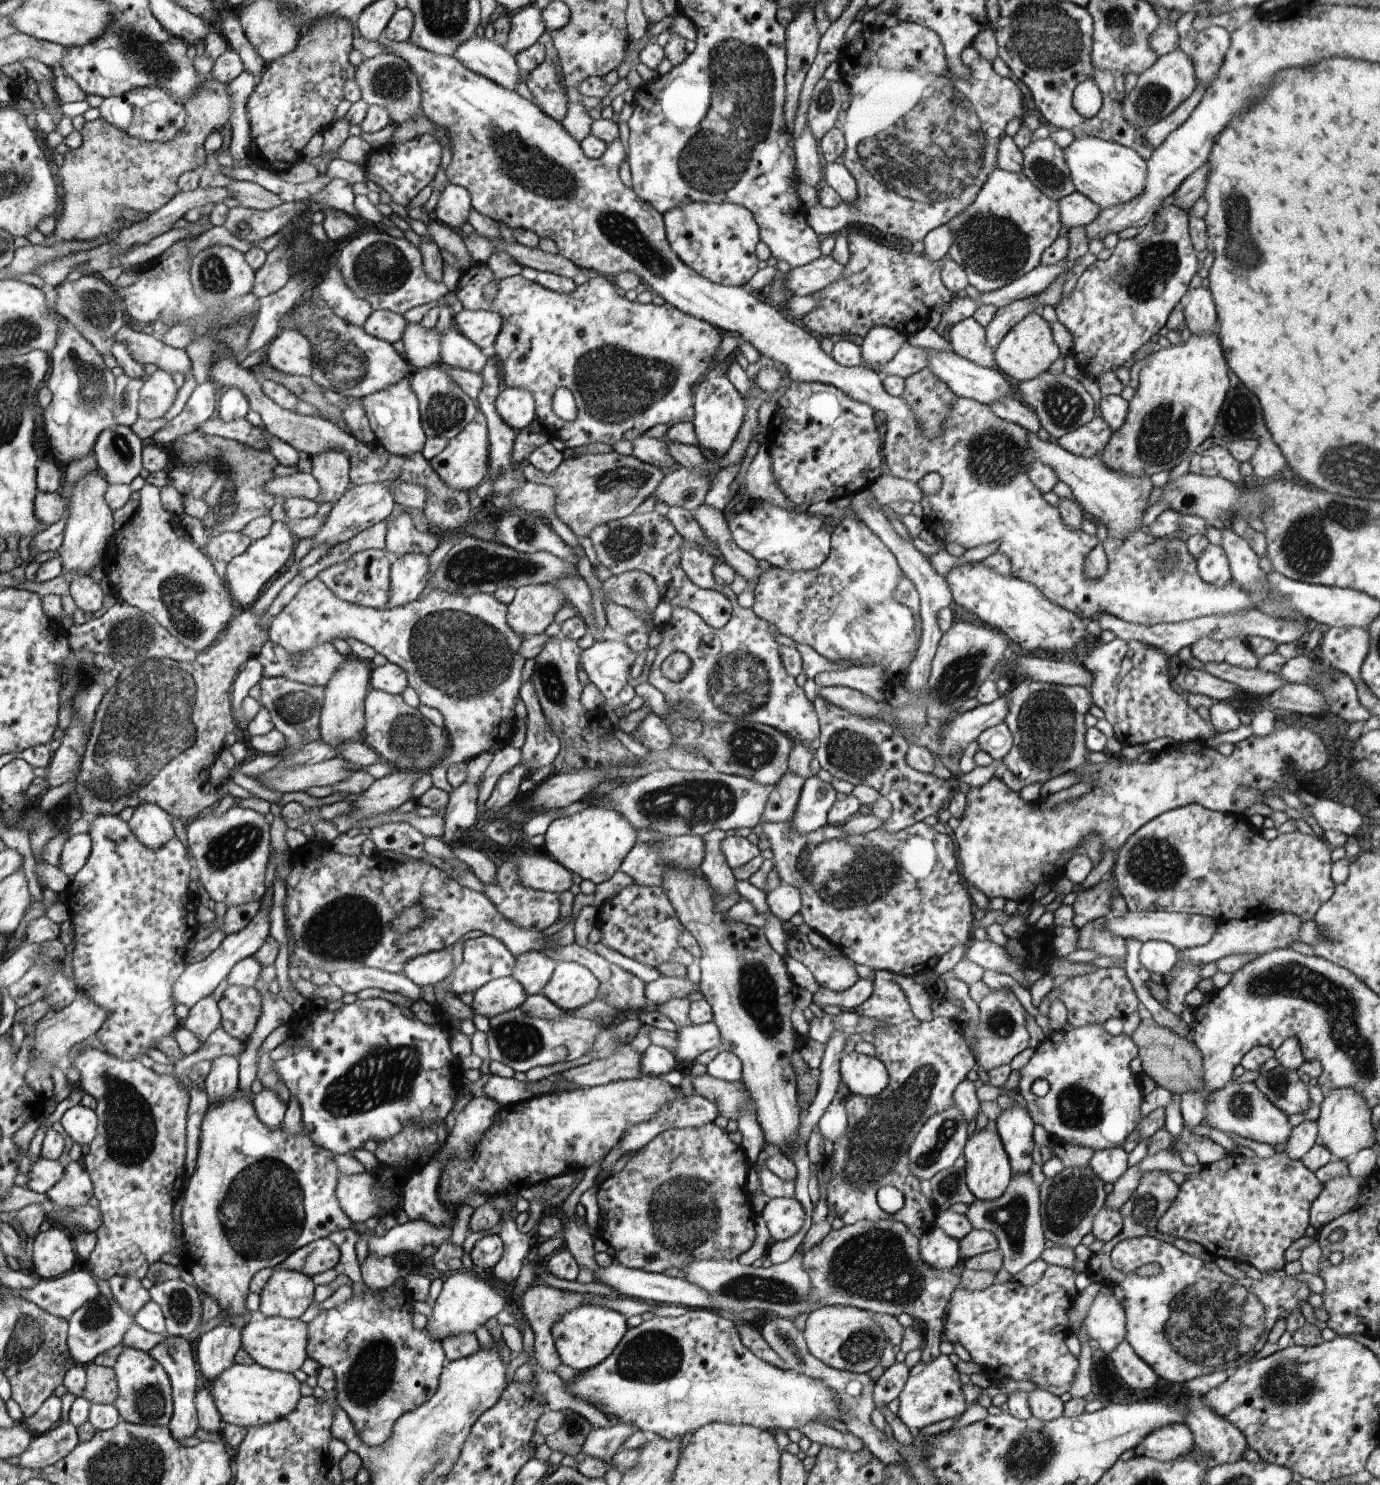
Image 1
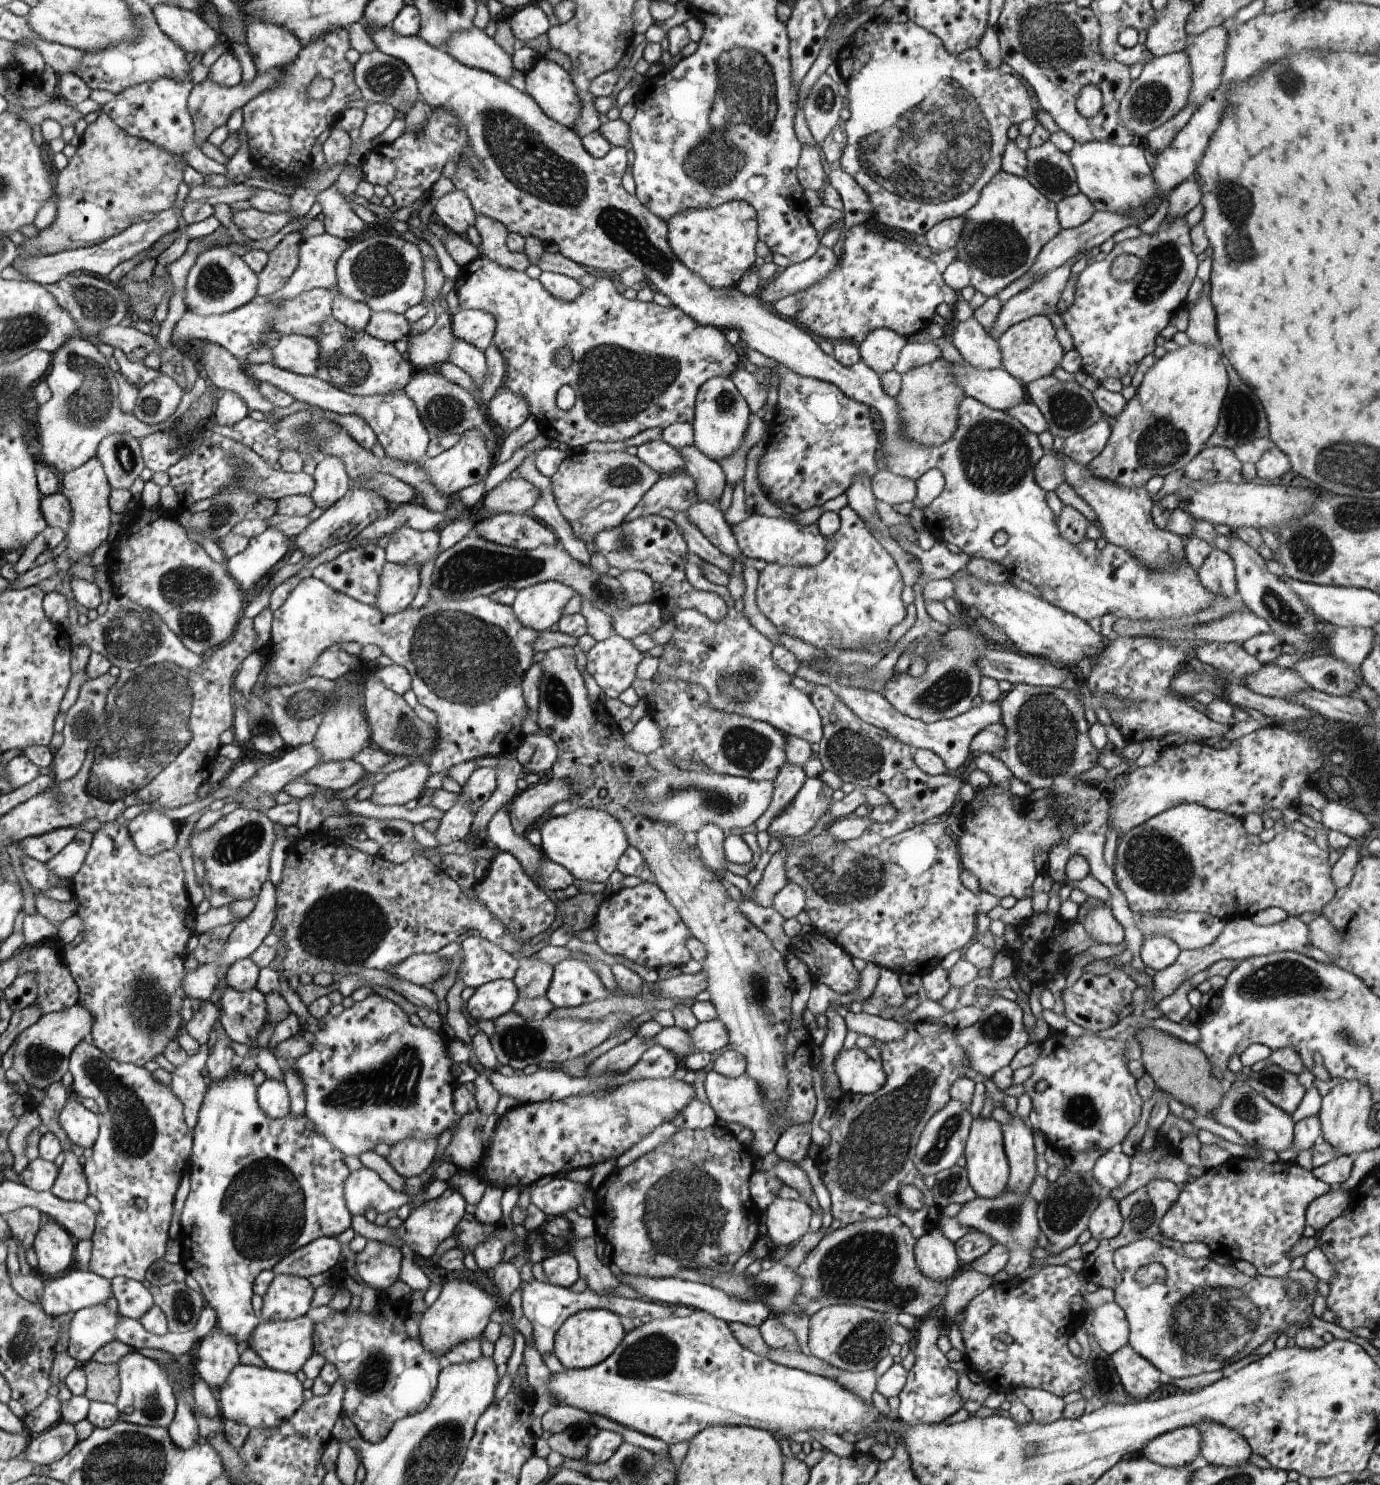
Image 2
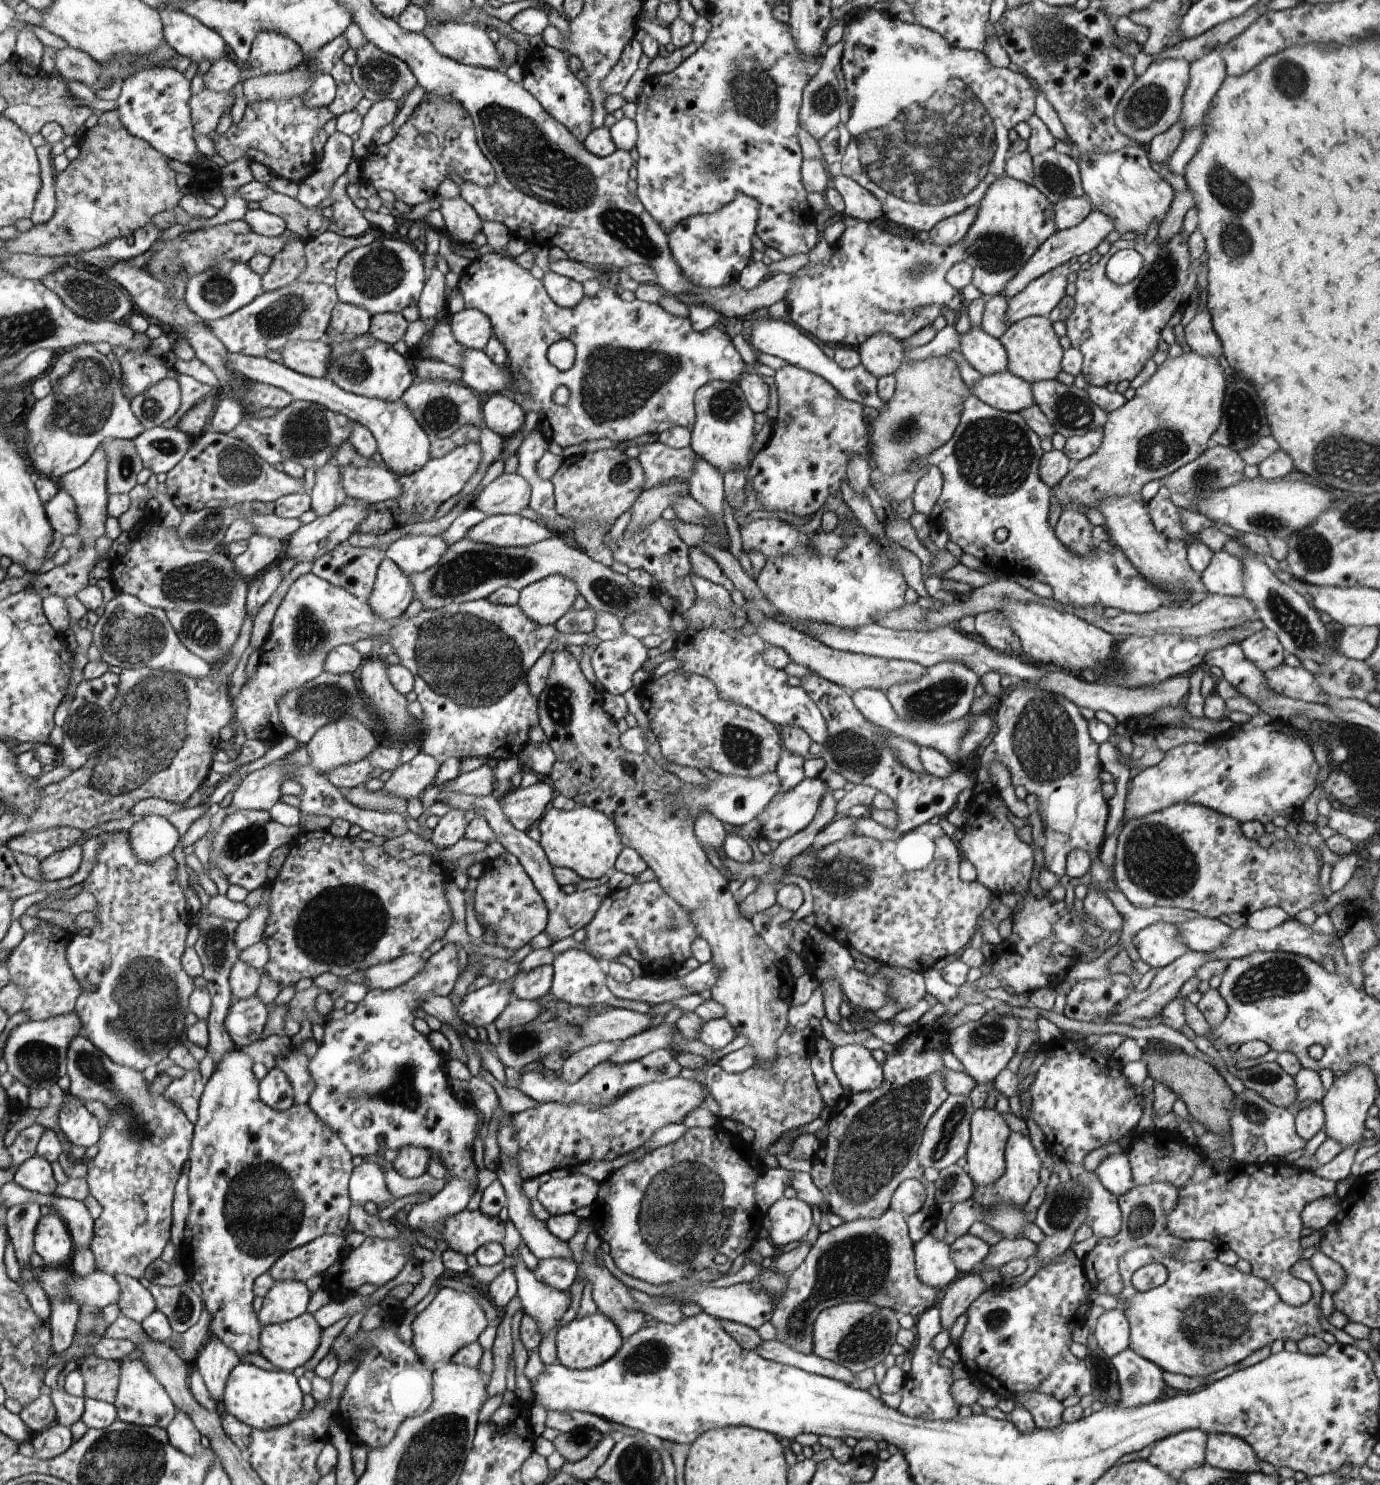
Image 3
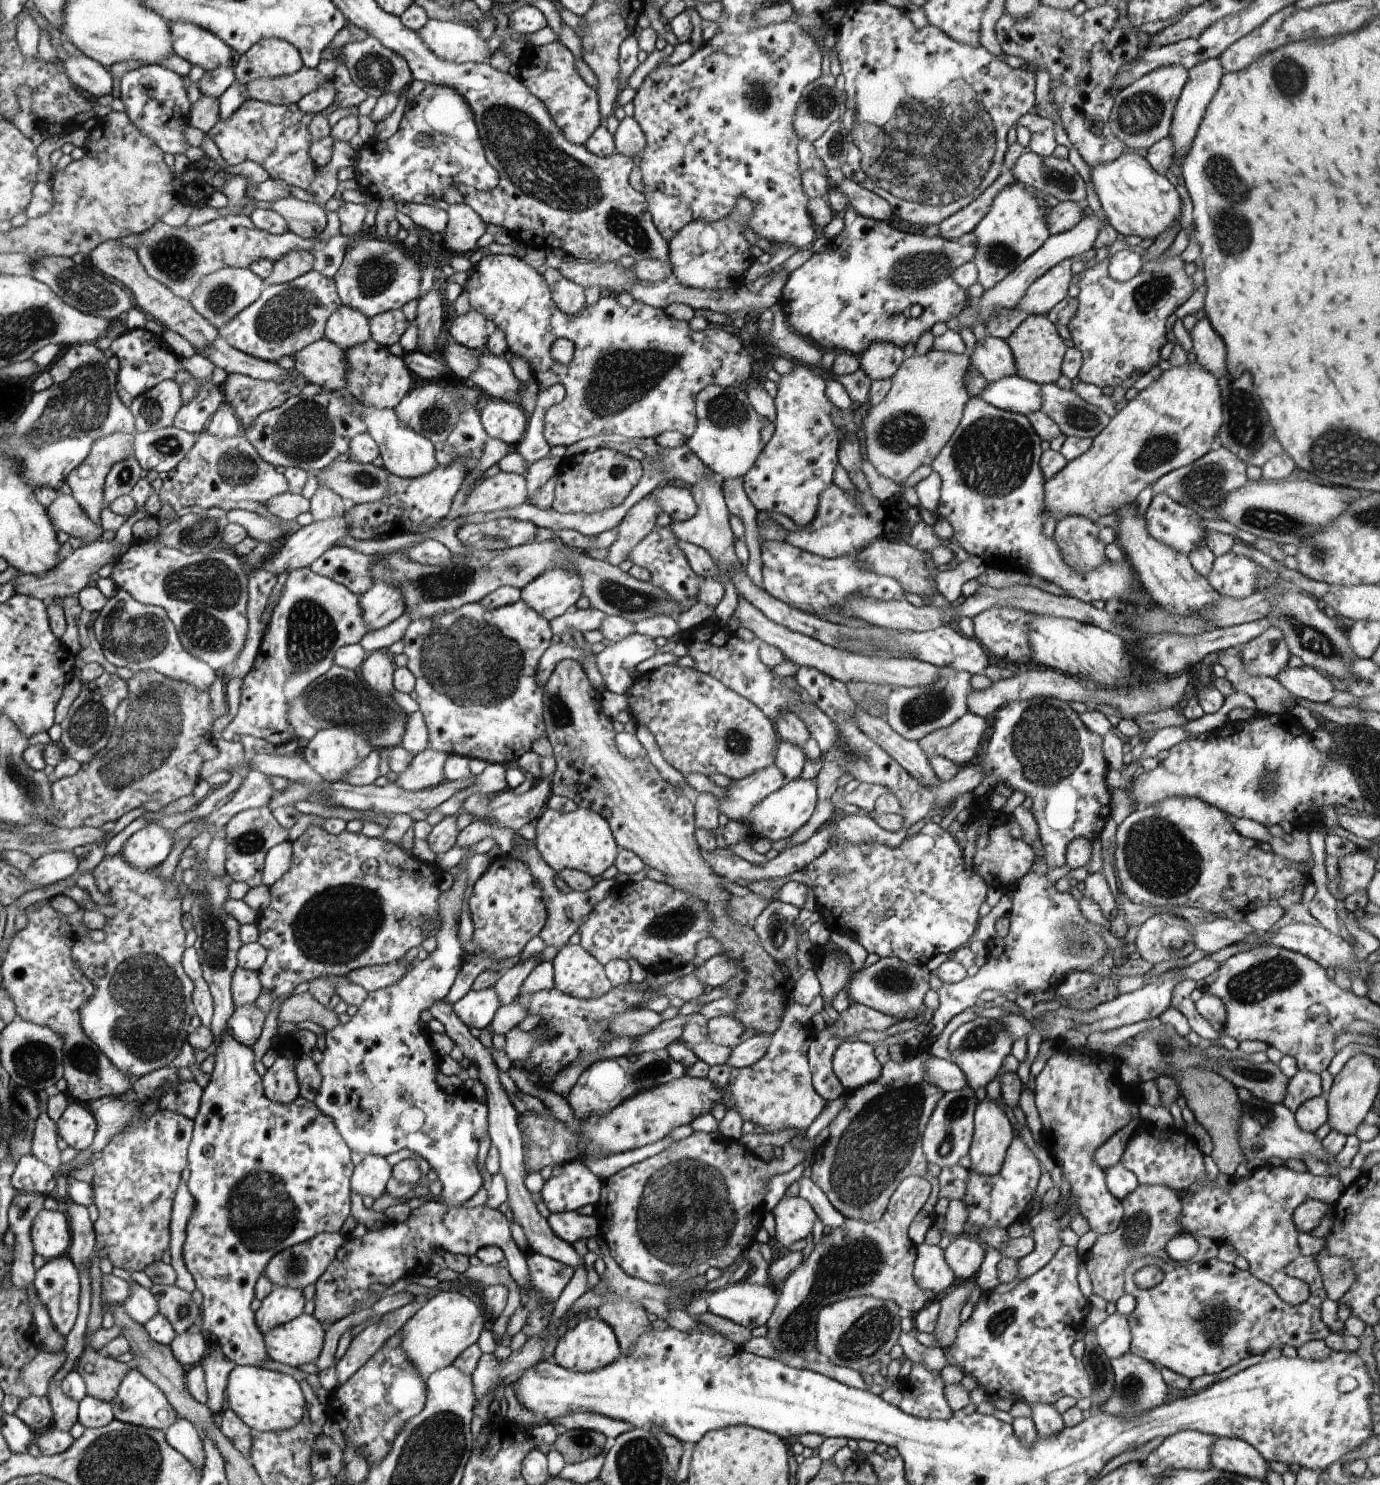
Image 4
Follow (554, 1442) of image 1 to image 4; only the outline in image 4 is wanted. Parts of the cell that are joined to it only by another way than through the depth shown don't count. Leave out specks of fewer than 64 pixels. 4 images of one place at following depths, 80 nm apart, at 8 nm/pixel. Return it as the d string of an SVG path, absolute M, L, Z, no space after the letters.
M570 1429L559 1435L554 1448L563 1456L566 1465L579 1463L607 1452L607 1436L588 1429Z

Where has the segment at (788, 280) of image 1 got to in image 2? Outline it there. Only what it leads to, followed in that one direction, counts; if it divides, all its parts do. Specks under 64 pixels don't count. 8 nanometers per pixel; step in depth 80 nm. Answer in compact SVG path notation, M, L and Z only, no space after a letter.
M820 245L812 257L780 271L758 298L767 306L772 306L781 298L804 290L824 278L835 267L837 259L832 249Z

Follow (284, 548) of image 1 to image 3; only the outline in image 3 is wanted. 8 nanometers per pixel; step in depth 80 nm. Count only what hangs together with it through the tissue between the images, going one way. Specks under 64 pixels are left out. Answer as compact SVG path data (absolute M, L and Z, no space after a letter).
M253 534L248 541L248 548L236 557L235 565L244 578L256 578L268 564L280 558L282 541L264 535Z

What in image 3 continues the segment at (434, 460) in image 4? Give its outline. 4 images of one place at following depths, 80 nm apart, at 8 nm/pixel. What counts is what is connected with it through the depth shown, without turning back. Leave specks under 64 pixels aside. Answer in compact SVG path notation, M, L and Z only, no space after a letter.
M228 352L225 366L238 374L238 376L243 376L246 380L250 380L250 382L254 381L282 387L299 401L320 403L322 406L332 407L332 410L340 411L340 414L346 415L352 422L364 425L375 435L378 451L383 458L384 466L391 469L396 476L416 473L428 461L432 460L430 436L419 425L415 415L408 410L407 405L400 399L388 402L355 395L340 388L328 378L317 379L316 377L297 373L286 365L278 364L267 357L251 357L242 353Z

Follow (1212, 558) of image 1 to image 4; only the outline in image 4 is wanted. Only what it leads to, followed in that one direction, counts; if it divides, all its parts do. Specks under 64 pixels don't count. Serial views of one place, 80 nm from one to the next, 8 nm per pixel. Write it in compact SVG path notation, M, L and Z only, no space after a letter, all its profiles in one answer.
M1230 551L1216 557L1206 578L1222 597L1243 599L1256 592L1260 572L1261 566L1256 561Z

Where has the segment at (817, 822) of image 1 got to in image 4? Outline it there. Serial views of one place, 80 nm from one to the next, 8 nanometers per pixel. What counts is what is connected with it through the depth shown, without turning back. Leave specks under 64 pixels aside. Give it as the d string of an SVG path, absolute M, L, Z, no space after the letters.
M798 777L763 798L761 803L758 803L754 810L743 818L742 823L748 824L754 835L762 834L764 838L770 838L773 841L785 839L808 822L815 811L818 799L816 778L804 780Z

